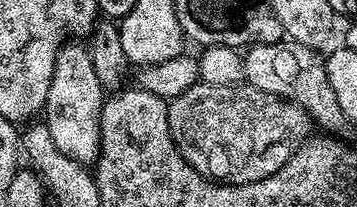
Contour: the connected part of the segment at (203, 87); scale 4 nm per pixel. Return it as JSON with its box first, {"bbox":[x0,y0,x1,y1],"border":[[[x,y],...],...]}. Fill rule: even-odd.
{"bbox":[167,81,313,185],"border":[[[200,81],[198,85],[189,87],[189,91],[170,98],[167,114],[171,138],[179,148],[179,154],[202,177],[208,177],[211,181],[222,181],[224,185],[255,183],[281,171],[281,167],[285,167],[287,160],[313,133],[311,116],[301,107],[286,101],[283,97],[273,95],[269,91],[261,91],[246,83],[218,85]]]}

